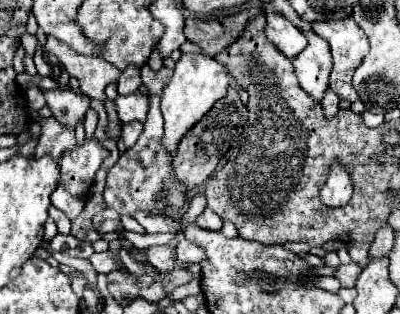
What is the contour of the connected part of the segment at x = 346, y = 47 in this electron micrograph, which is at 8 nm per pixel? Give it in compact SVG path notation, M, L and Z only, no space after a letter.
M352 17L312 23L312 29L320 37L324 37L332 49L334 69L330 75L330 89L340 99L356 101L358 93L352 87L352 75L368 51L366 33L354 23Z

